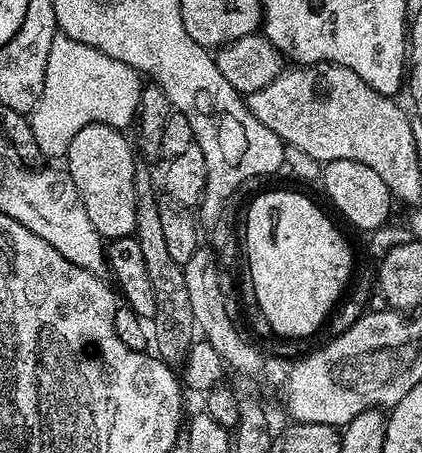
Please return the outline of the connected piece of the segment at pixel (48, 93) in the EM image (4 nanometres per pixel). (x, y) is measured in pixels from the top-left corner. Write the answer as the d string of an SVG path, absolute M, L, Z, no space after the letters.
M59 33L52 41L52 53L48 53L48 73L44 77L44 89L40 93L34 110L29 112L28 118L32 137L36 137L36 145L43 156L61 160L66 154L68 145L76 133L92 125L103 123L108 127L126 129L135 122L138 105L142 101L144 83L137 71L128 65L84 45L80 41L72 41L66 35Z

